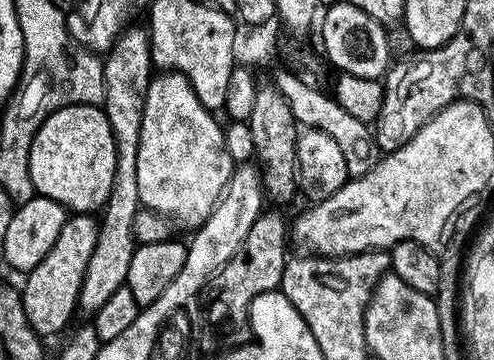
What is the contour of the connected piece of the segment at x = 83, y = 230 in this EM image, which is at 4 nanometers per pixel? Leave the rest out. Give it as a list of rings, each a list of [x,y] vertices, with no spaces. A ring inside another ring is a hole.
[[[68,215],[65,226],[61,226],[61,234],[57,234],[57,242],[53,242],[53,250],[49,250],[38,266],[26,273],[24,280],[27,281],[21,284],[25,318],[29,318],[29,326],[33,326],[40,338],[57,335],[77,316],[81,284],[89,266],[89,258],[93,258],[98,234],[99,226],[94,215]]]

